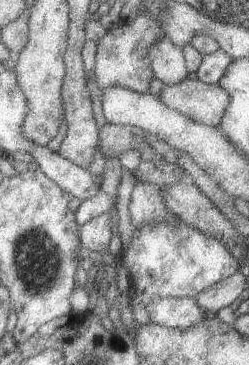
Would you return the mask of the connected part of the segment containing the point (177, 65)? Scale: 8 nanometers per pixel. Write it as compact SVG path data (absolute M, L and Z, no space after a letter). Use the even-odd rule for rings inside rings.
M170 35L156 41L152 45L152 63L154 64L155 75L167 85L176 85L189 79L190 68L187 62L185 49L174 43Z

